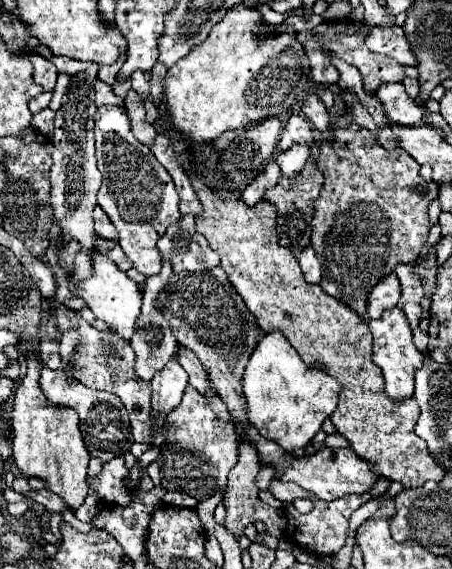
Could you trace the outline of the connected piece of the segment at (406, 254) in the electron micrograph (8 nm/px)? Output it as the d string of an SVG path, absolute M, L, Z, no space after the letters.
M337 117L331 125L331 135L321 141L319 169L325 177L321 195L315 203L313 215L313 235L311 245L321 261L321 287L325 293L333 295L361 317L367 317L367 295L371 287L383 279L387 273L395 269L395 263L409 263L417 259L421 247L427 241L431 223L427 215L427 207L431 203L429 197L421 197L413 191L413 185L427 185L419 175L419 165L405 151L383 149L373 137L371 131L359 127L355 121L345 117Z

